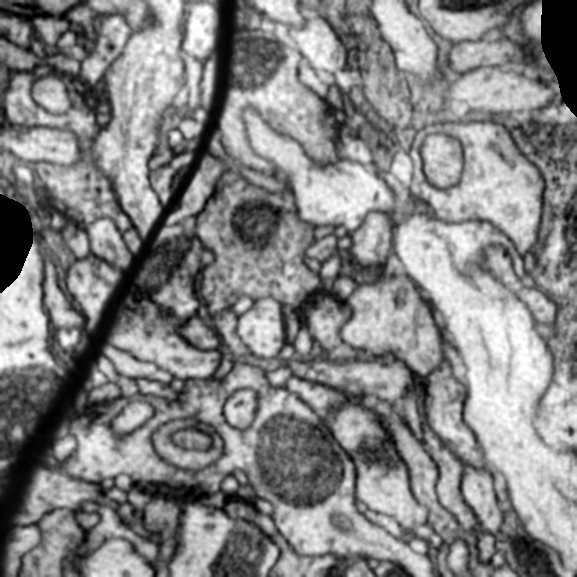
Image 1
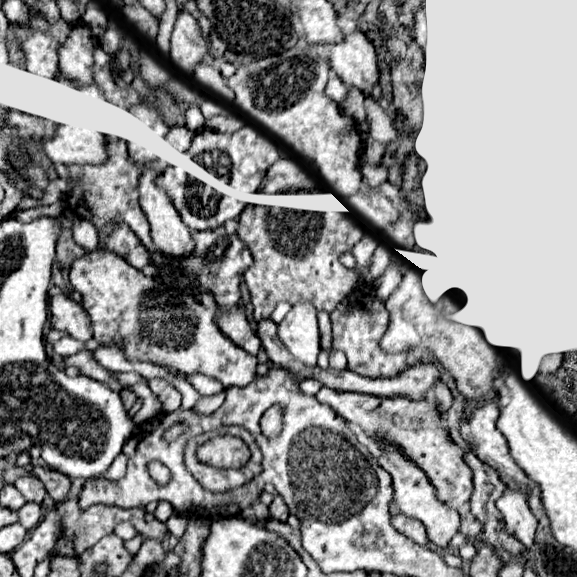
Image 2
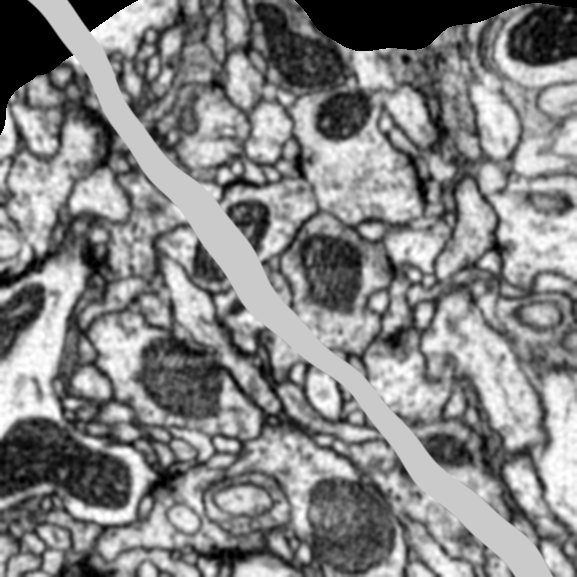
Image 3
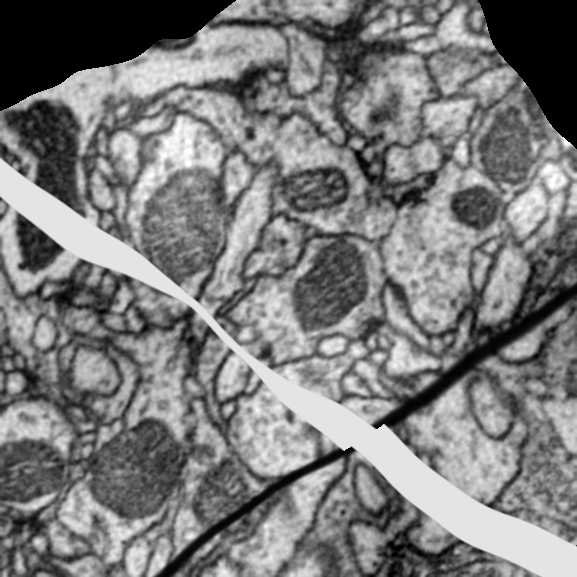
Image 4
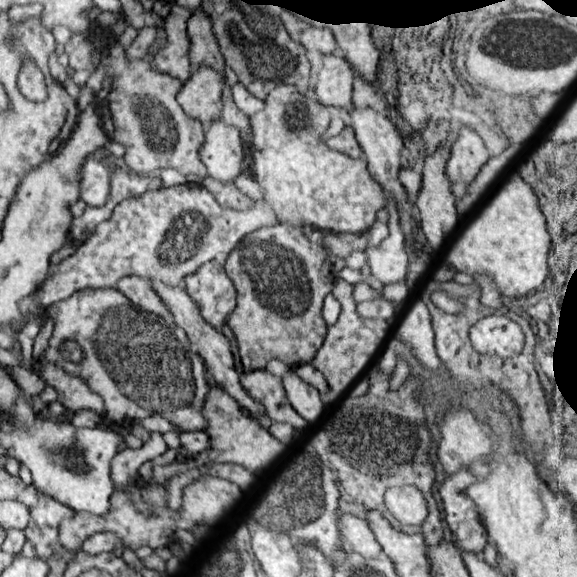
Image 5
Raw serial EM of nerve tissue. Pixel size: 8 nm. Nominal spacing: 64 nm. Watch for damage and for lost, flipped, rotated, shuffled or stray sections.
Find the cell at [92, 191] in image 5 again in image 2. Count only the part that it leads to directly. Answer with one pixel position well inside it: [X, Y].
[78, 142]

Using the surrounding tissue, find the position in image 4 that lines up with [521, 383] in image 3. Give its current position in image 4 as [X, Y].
[306, 516]

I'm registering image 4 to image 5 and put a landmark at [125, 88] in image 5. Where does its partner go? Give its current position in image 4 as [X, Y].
[400, 59]

